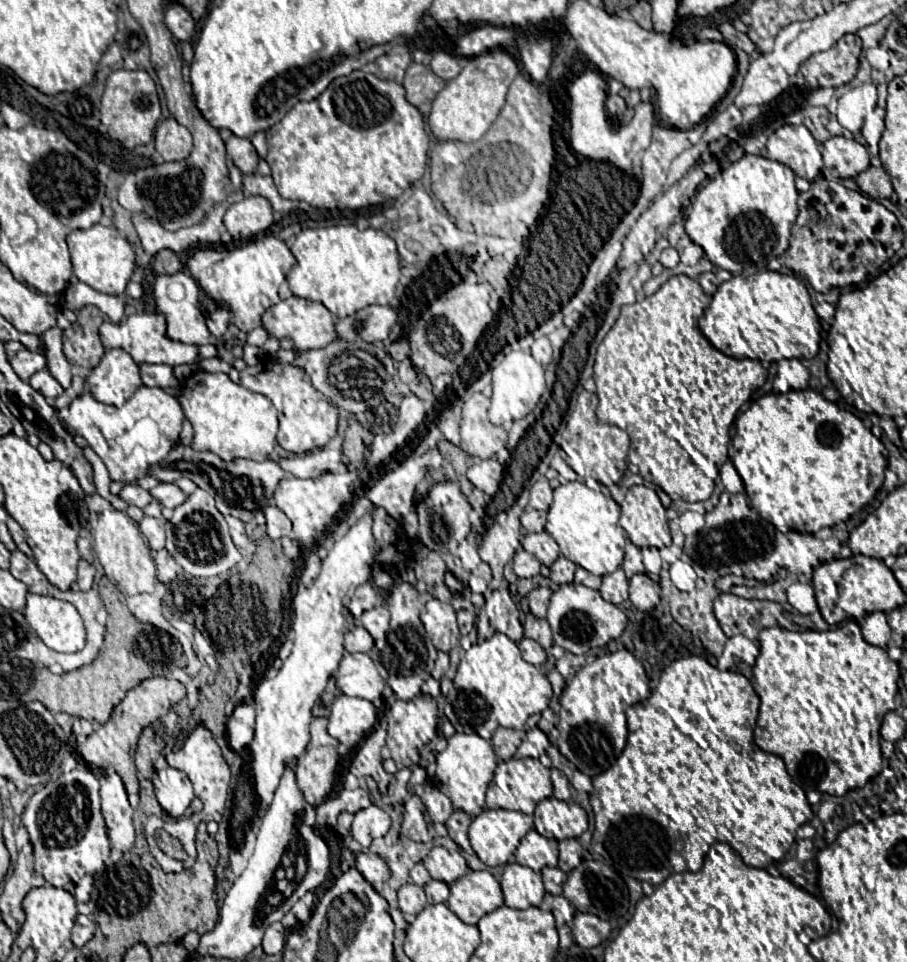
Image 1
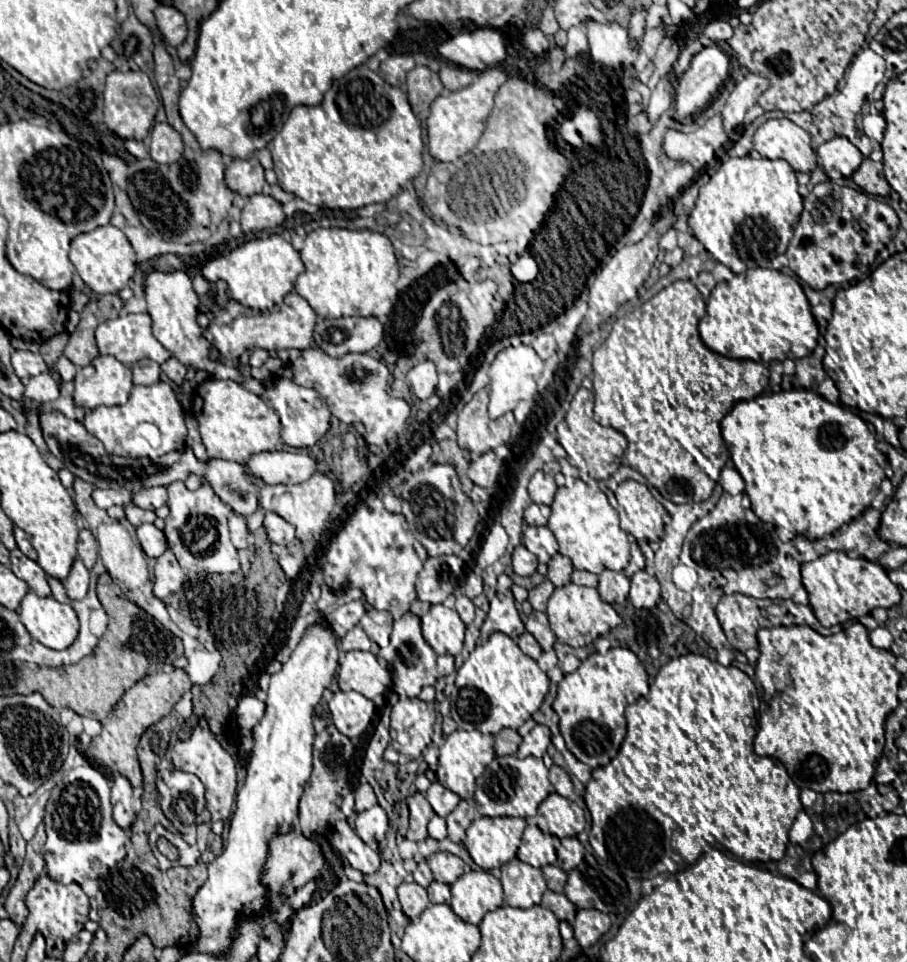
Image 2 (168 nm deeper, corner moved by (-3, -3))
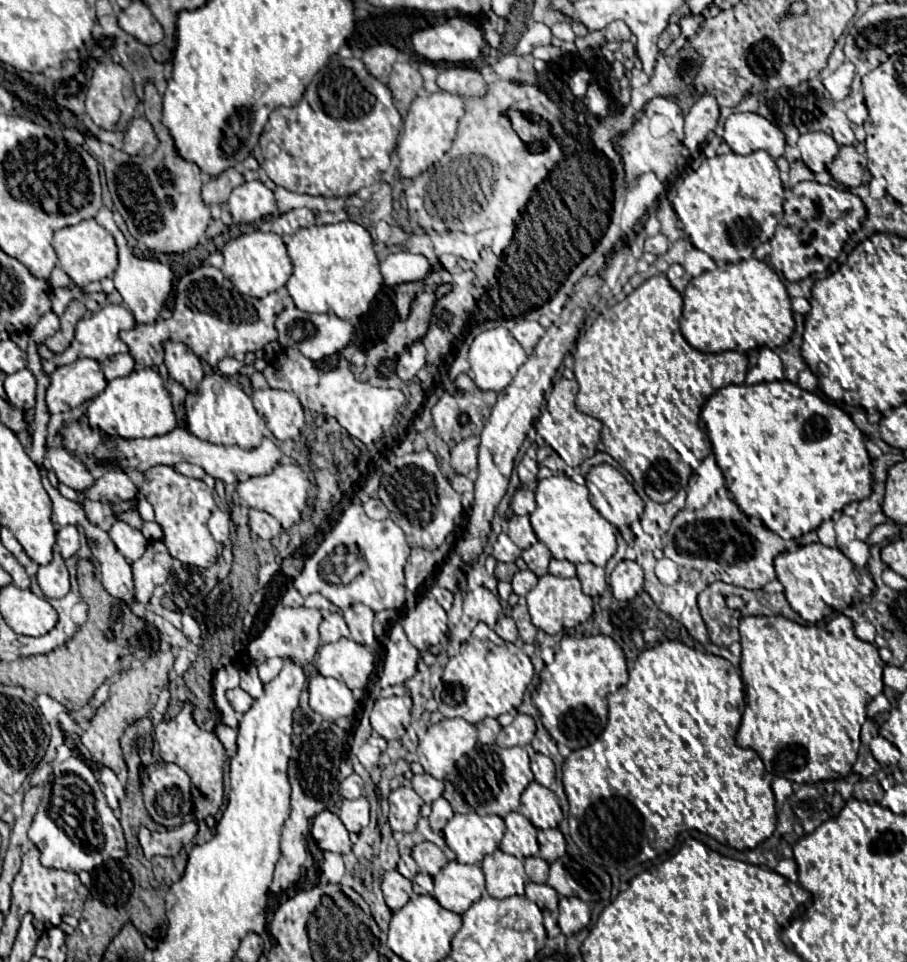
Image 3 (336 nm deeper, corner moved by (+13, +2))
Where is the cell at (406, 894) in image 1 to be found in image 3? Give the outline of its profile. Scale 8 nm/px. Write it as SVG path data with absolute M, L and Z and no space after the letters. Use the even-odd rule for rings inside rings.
M390 870L382 878L382 892L388 908L392 912L400 910L412 896L412 882L404 878L398 870Z

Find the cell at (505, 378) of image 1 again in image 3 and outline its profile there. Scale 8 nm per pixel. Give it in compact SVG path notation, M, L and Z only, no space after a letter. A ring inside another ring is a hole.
M492 328L492 330L480 332L470 344L470 352L468 352L468 360L470 360L476 386L480 390L494 390L494 392L504 390L512 382L512 378L516 376L518 368L526 362L526 358L528 356L524 348L506 328Z

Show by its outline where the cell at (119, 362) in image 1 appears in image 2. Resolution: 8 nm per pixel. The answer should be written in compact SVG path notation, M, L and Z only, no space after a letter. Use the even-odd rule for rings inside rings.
M112 355L96 357L74 379L74 401L80 407L124 405L130 397L134 383L128 365Z

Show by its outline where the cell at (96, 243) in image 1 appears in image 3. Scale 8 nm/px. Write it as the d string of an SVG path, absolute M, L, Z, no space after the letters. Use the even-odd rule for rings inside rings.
M82 220L76 226L66 226L54 232L52 246L58 254L62 270L72 278L74 284L86 286L90 282L108 278L114 274L118 266L118 256L116 256L116 242L108 230L104 230L100 224L94 220Z

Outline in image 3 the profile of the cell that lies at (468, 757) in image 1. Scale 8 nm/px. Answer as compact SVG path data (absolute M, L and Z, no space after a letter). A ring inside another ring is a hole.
M444 718L442 722L432 724L426 730L426 736L420 740L418 744L420 764L430 776L442 780L448 774L448 770L456 764L456 760L468 754L468 750L472 750L474 746L476 746L476 726L474 724L466 722L464 718Z

